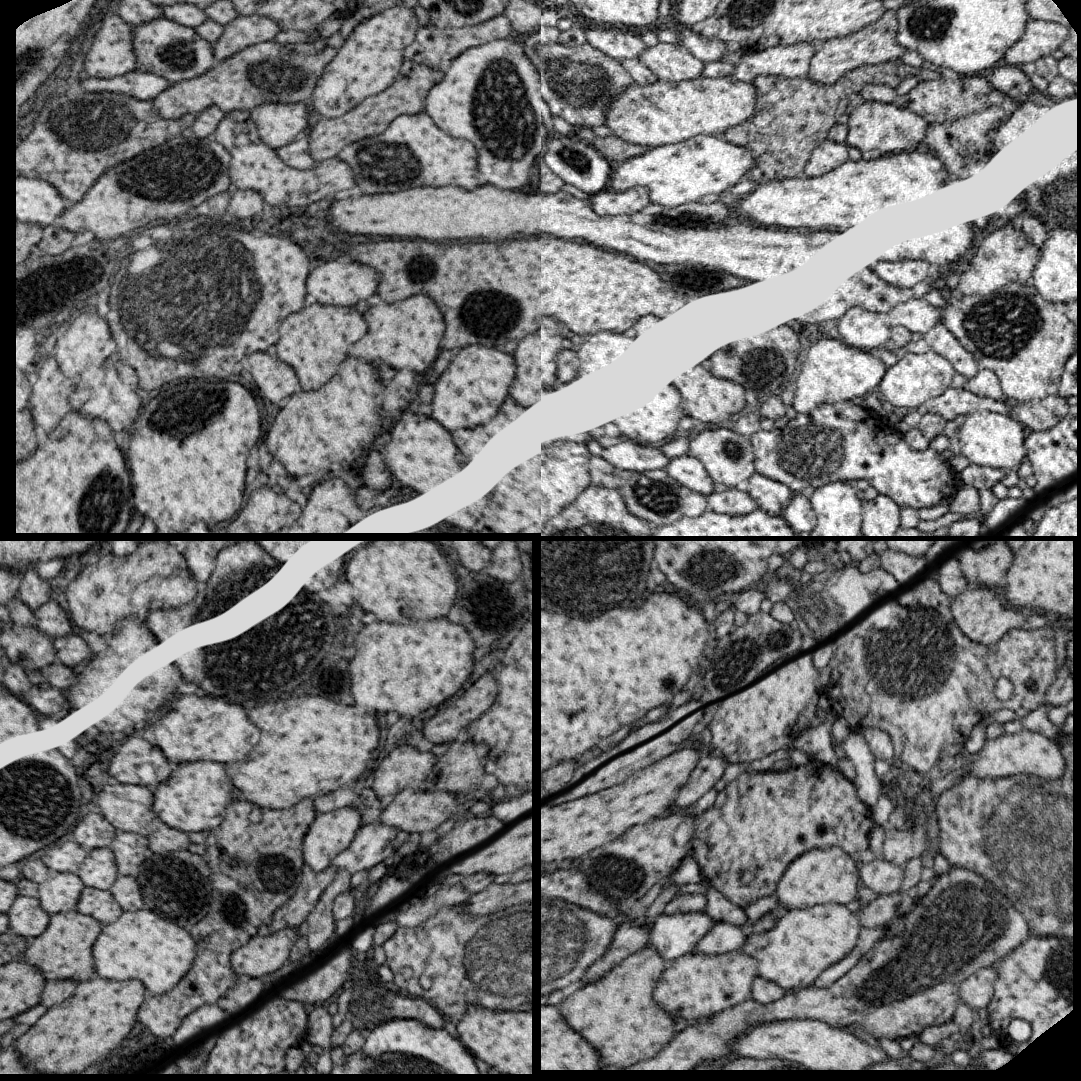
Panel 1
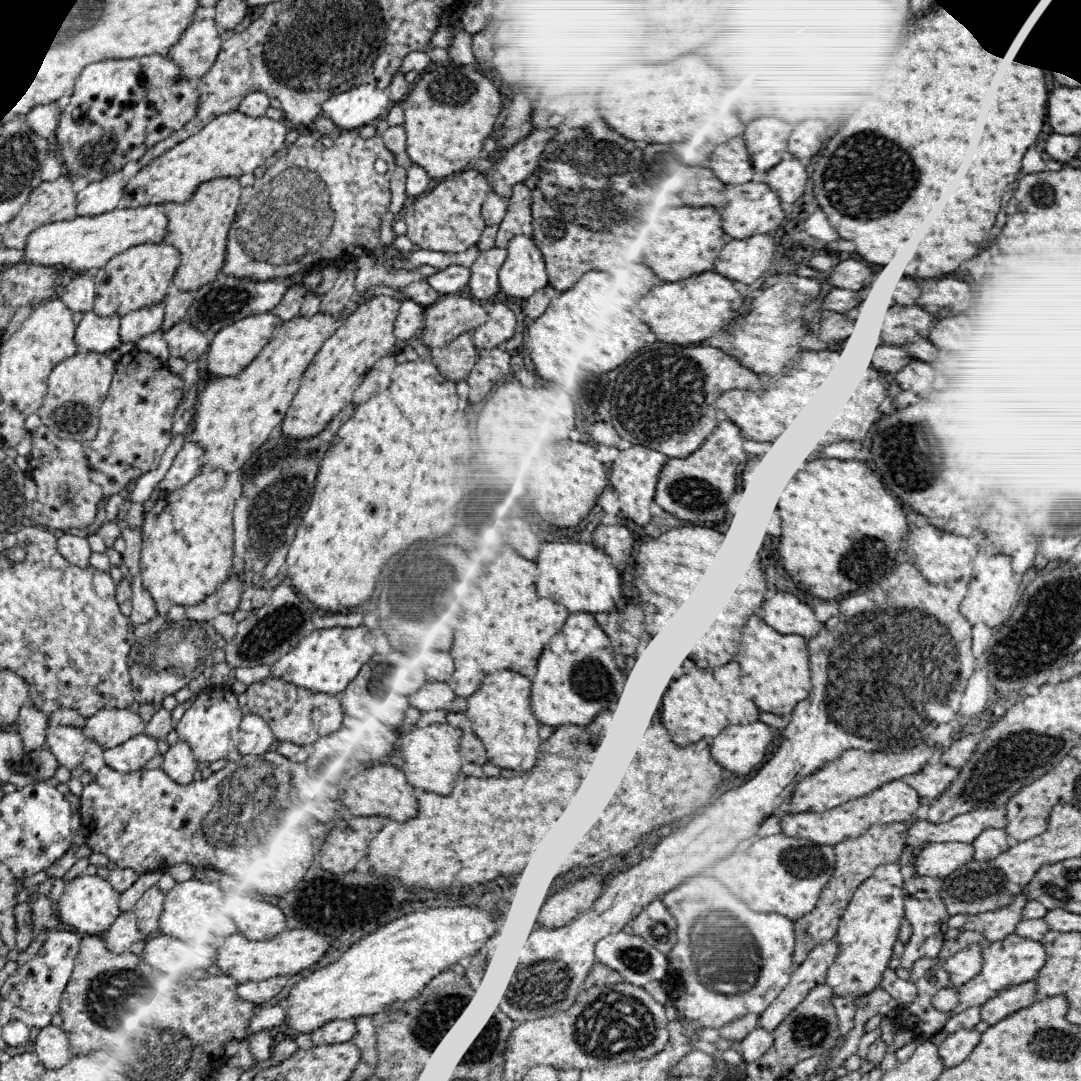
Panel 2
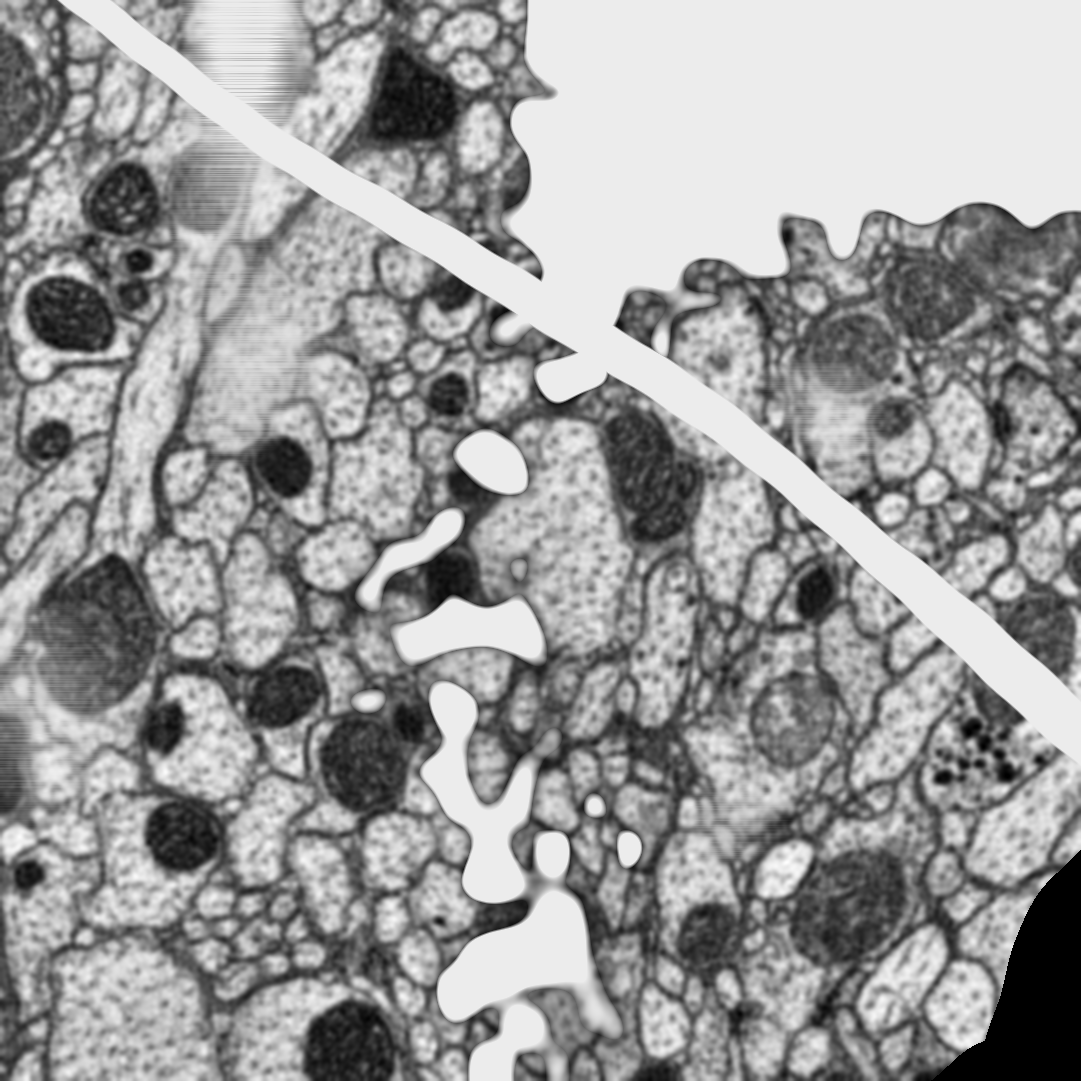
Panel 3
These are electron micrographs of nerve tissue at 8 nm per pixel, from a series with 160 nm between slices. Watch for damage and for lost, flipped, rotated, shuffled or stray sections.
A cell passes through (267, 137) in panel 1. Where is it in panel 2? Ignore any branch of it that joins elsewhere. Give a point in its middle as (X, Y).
(937, 859)

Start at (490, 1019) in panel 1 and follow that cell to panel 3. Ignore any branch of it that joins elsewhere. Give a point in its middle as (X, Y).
(905, 714)

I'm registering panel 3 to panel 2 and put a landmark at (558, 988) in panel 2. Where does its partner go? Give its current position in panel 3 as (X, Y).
(197, 185)

